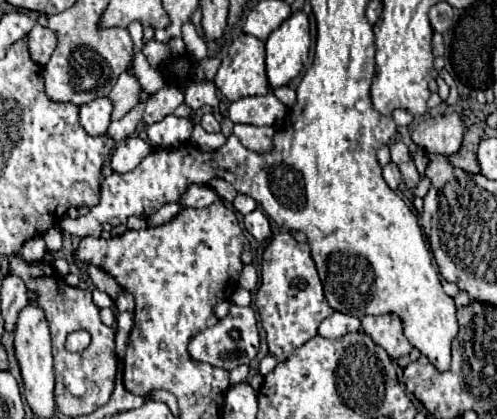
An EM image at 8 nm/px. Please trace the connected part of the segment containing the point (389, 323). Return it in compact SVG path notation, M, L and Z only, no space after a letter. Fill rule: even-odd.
M378 315L364 317L362 331L374 339L392 359L408 355L412 351L410 341L404 337L402 321L396 315Z

